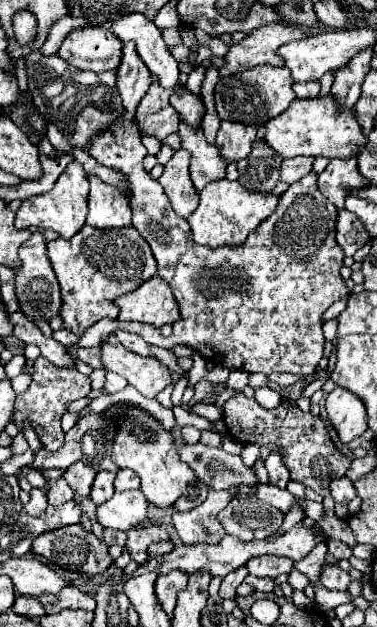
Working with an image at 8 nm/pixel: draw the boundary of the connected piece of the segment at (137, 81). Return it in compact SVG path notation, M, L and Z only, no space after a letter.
M124 44L122 64L118 72L118 90L124 100L124 108L128 118L132 118L134 110L138 108L142 96L150 86L150 72L144 68L140 56L136 56L136 44Z

